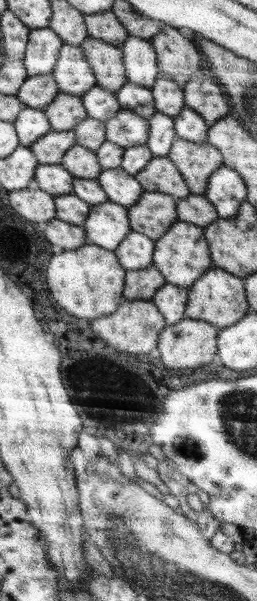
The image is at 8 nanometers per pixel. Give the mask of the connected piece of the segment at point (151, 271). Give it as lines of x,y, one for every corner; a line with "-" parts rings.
153,265
139,270
130,270
125,276
123,296
127,301
149,301
165,283
164,276

